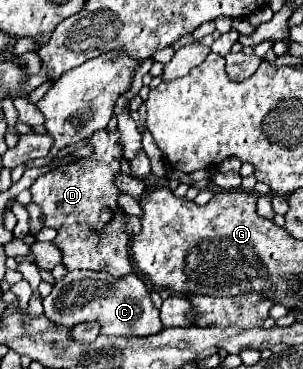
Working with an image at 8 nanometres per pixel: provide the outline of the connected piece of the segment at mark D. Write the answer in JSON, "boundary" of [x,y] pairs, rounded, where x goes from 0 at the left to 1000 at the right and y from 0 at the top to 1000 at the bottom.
{"boundary":[[[317,355],[290,377],[290,393],[304,393],[304,404],[310,404],[297,425],[284,425],[264,442],[238,442],[238,447],[158,463],[106,496],[106,507],[99,507],[106,550],[119,550],[132,561],[145,615],[185,621],[191,637],[178,642],[172,659],[205,680],[205,718],[224,734],[297,729],[297,734],[363,740],[370,751],[409,751],[409,745],[436,740],[436,713],[422,696],[422,653],[429,653],[436,626],[396,593],[396,588],[409,588],[409,577],[389,561],[396,518],[376,501],[376,480],[396,474],[396,436],[409,431],[409,420],[396,415],[396,360],[389,355],[370,355],[370,360]]]}

